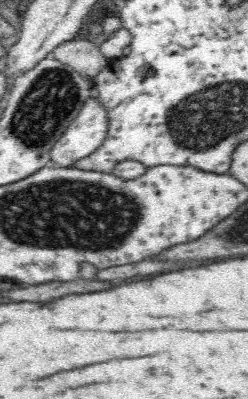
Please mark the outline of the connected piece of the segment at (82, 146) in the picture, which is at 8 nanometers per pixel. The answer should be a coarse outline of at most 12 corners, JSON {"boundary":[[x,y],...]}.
{"boundary":[[90,97],[49,151],[59,168],[92,155],[106,110]]}

